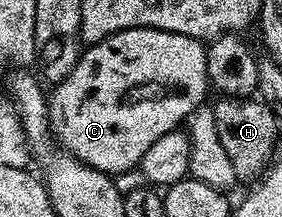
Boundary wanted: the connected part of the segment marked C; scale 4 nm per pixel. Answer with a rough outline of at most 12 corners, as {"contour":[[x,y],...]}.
{"contour":[[130,28],[50,89],[62,151],[138,166],[204,103],[204,41]]}

